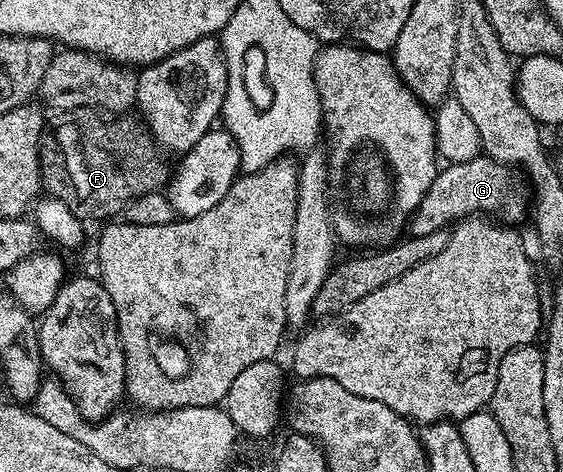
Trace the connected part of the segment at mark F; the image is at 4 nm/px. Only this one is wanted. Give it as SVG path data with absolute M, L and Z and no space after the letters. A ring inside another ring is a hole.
M79 113L74 117L60 118L63 120L52 131L51 128L44 130L43 138L39 141L42 190L57 201L63 201L79 220L114 220L122 216L135 199L145 194L162 192L168 186L173 175L172 168L167 168L168 156L156 143L142 118L130 119L131 117L124 113L107 121L111 123L91 123L90 114Z

